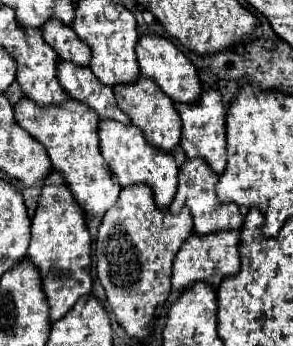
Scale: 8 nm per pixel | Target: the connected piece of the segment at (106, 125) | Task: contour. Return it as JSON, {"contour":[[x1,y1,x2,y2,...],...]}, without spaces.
{"contour":[[101,120,99,122,99,146,101,154,107,160,111,172,117,176,119,184,133,186,133,184,147,184,153,190,153,198,159,210,167,210,177,188,177,164,169,152,153,148,137,126,117,124,115,120]]}

